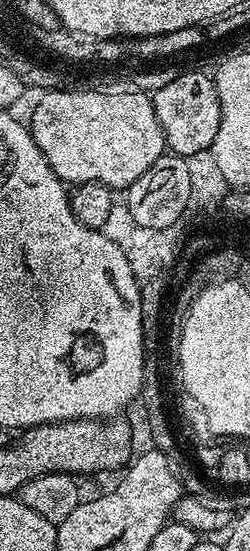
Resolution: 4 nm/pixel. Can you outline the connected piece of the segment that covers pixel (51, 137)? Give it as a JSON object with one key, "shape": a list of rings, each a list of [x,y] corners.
{"shape":[[[65,90],[43,91],[38,96],[38,105],[29,125],[36,146],[48,158],[48,166],[67,185],[84,182],[100,182],[112,190],[129,188],[156,158],[166,151],[166,139],[160,122],[156,118],[154,101],[145,92],[64,92]]]}

